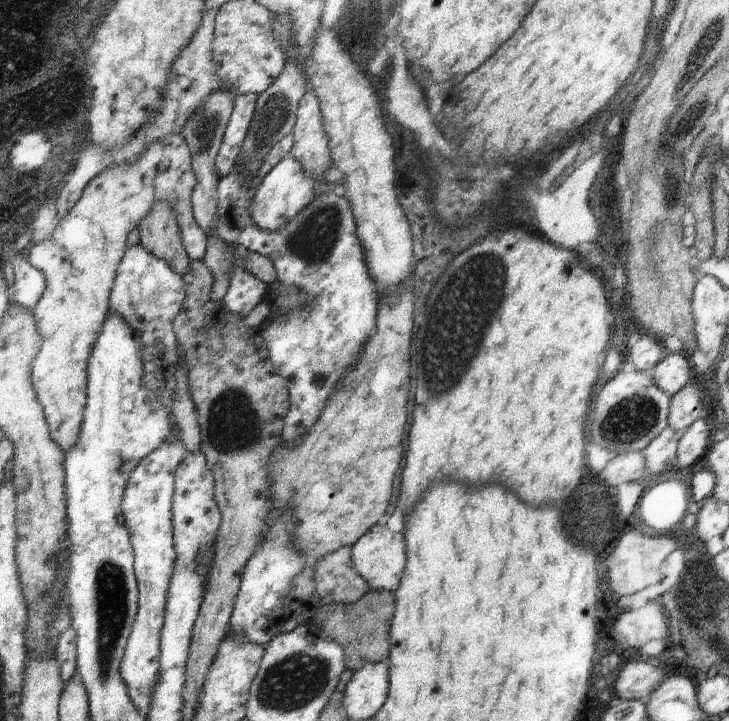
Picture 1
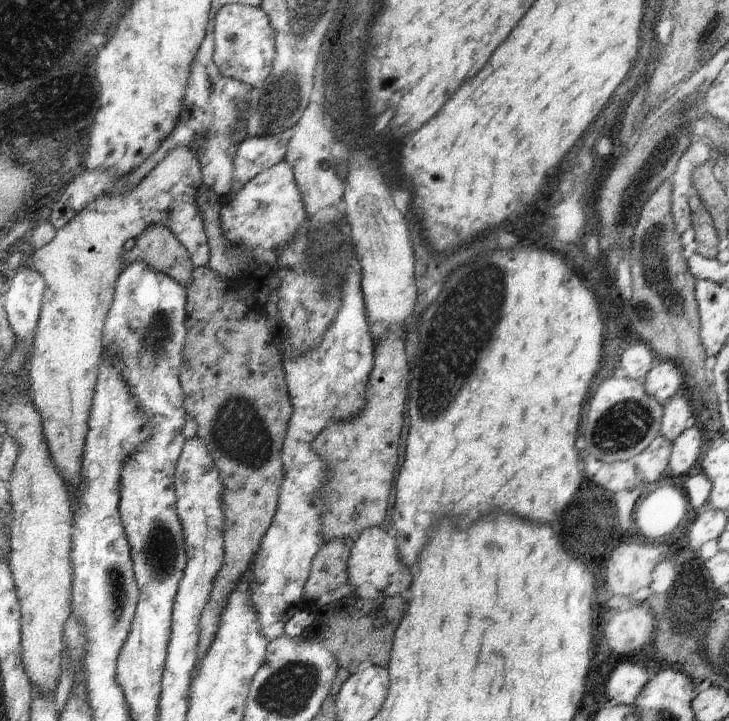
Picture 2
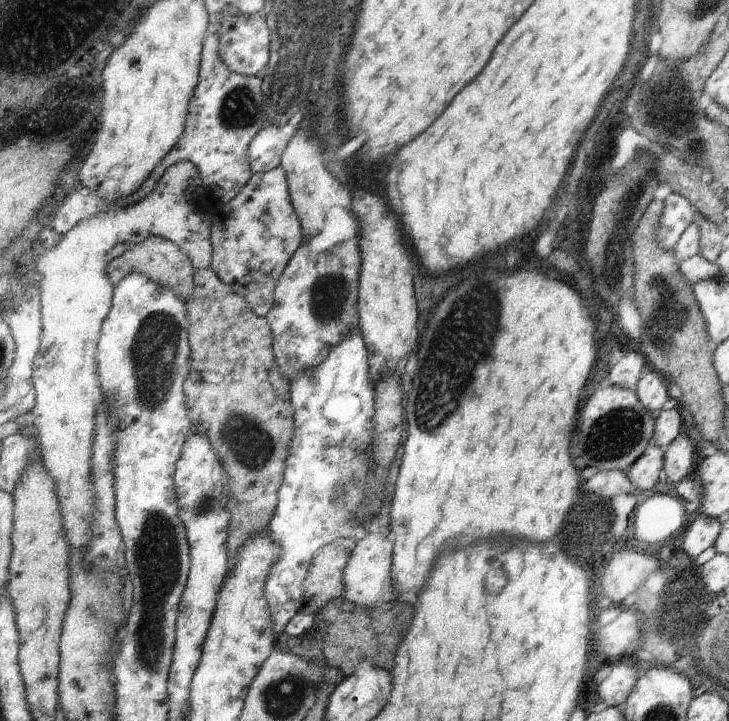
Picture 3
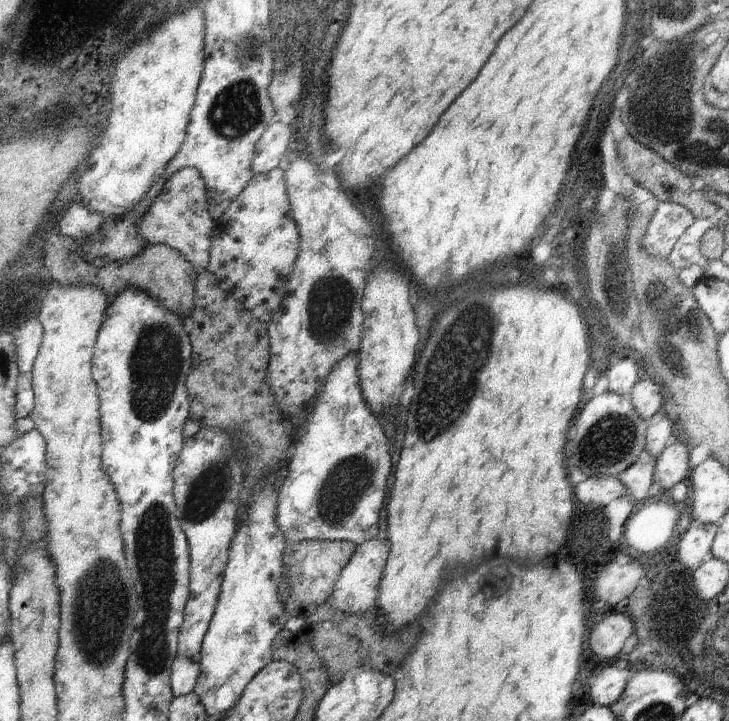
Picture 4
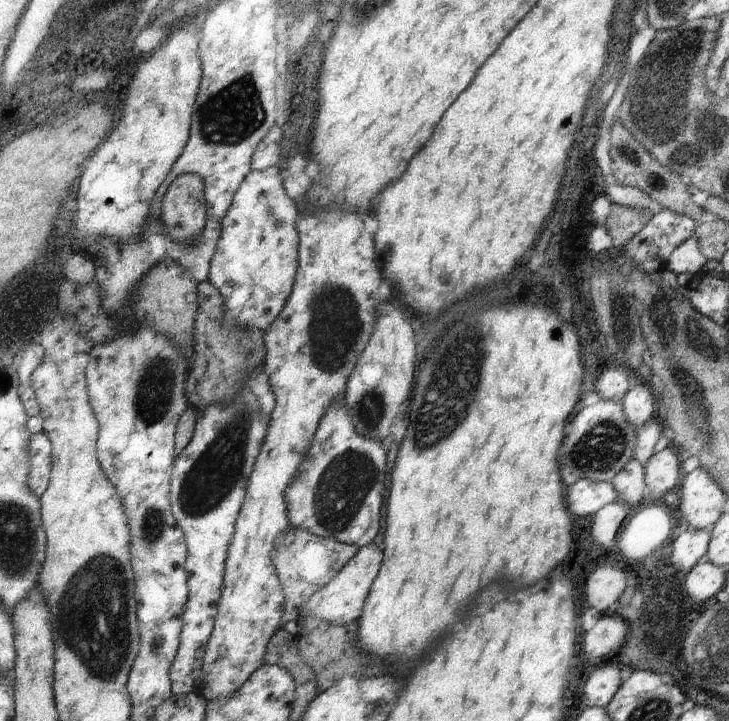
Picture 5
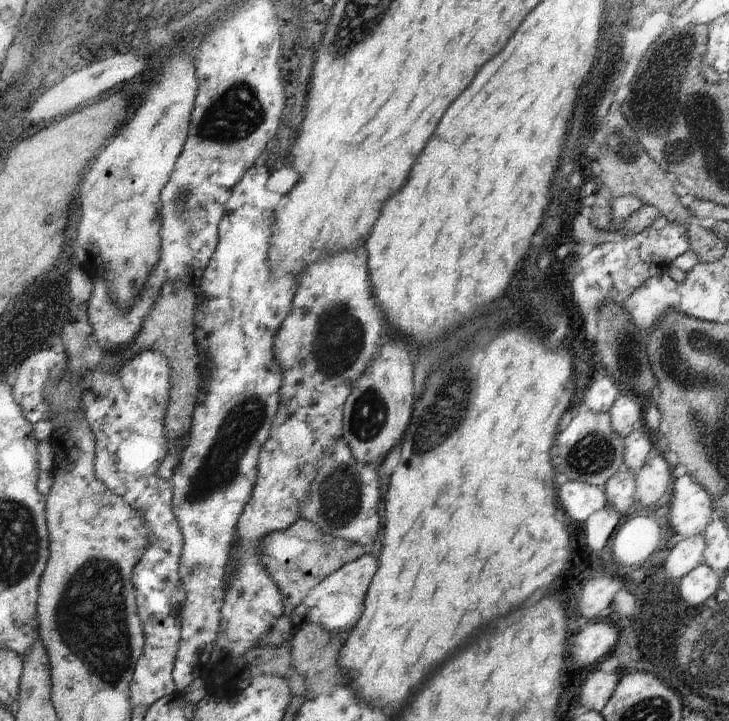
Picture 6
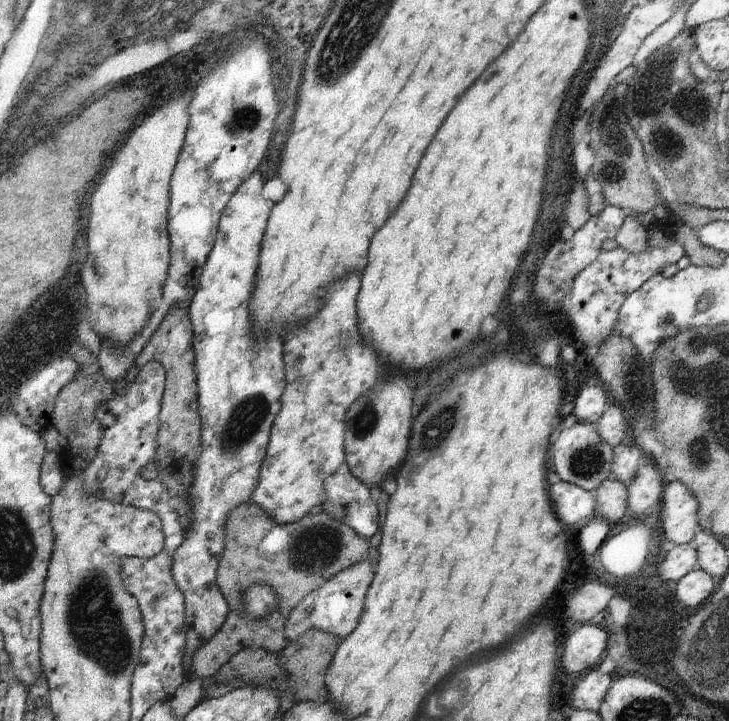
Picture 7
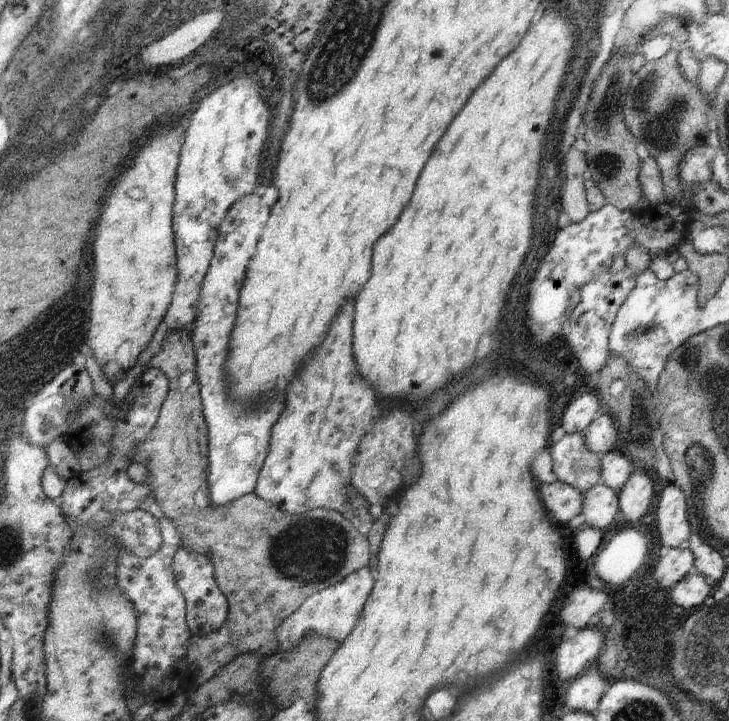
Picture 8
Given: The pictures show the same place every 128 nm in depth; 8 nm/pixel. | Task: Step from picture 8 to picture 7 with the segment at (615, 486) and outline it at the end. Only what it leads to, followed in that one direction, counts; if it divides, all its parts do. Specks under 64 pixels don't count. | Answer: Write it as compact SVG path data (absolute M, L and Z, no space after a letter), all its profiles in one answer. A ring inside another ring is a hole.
M629 439L613 447L611 478L622 484L633 479L645 456L643 449L636 442L628 441Z

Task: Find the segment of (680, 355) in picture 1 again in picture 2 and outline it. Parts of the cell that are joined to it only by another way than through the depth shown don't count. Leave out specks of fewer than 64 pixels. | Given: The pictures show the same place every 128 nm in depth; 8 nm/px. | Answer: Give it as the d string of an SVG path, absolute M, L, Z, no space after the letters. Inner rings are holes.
M657 361L642 380L644 390L664 404L682 388L683 375L676 362Z

